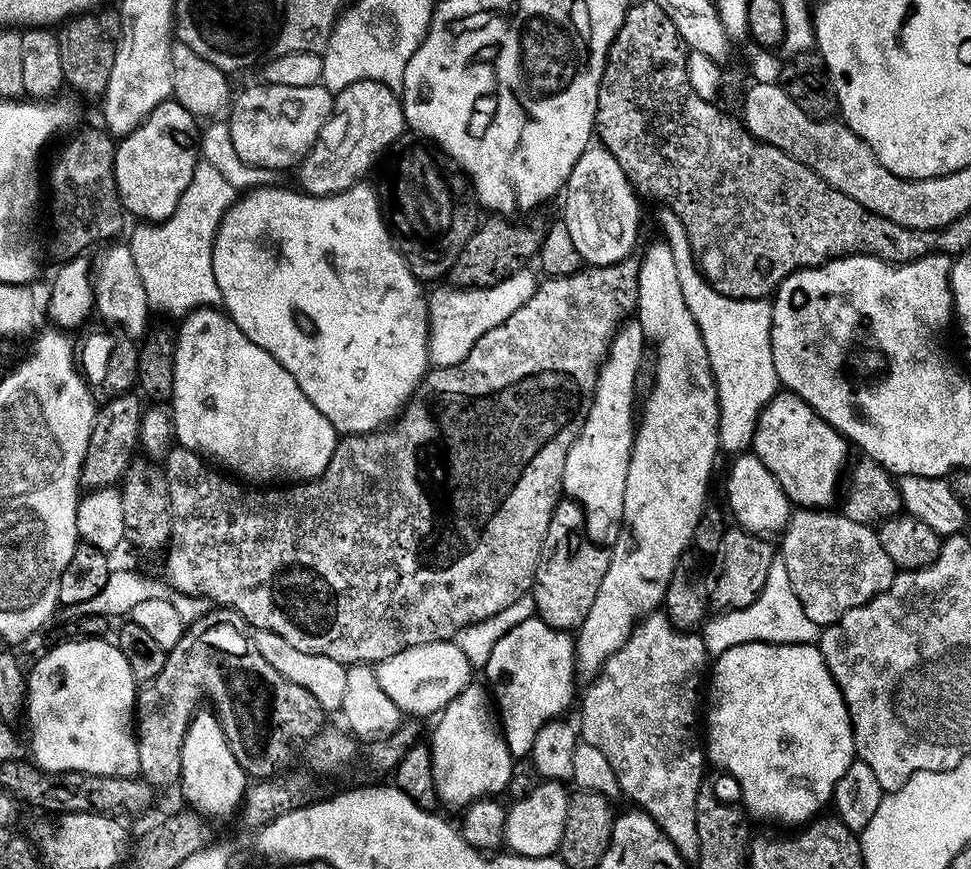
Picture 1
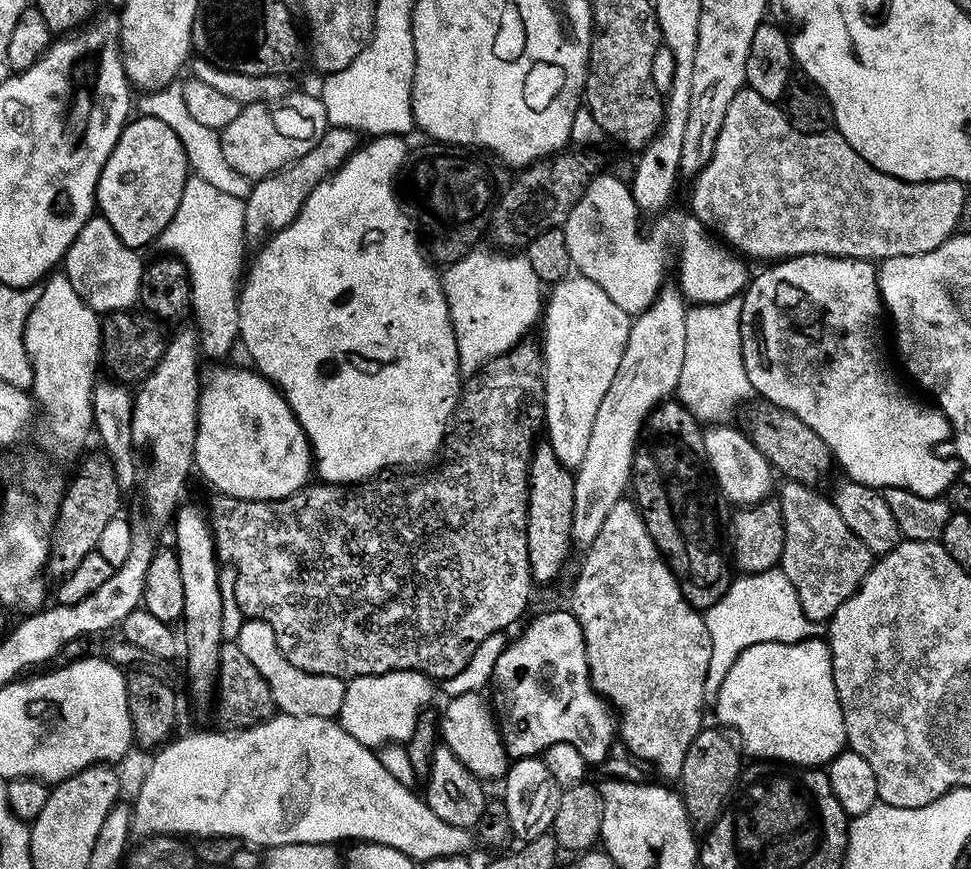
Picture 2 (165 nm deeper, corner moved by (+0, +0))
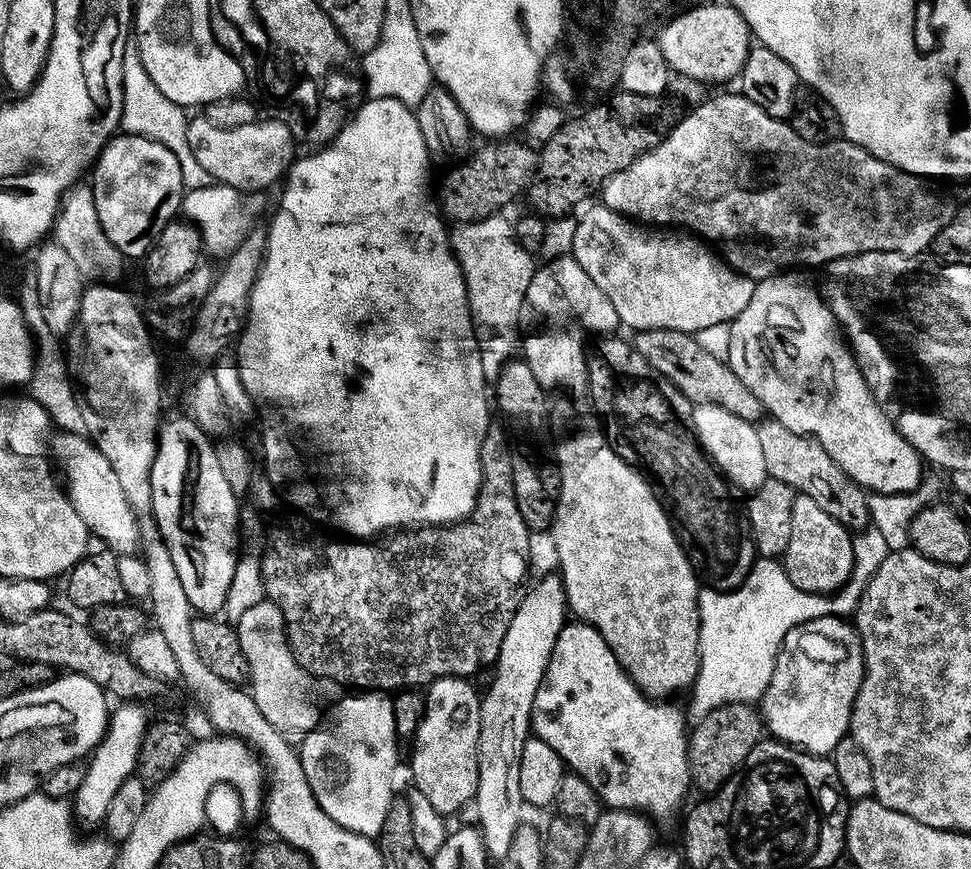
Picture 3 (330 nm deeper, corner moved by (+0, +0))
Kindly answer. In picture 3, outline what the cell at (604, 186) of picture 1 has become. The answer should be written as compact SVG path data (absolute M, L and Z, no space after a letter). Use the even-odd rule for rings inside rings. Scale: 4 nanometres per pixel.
M595 206L583 217L577 219L574 230L574 246L571 256L594 278L594 286L610 298L623 327L639 330L641 328L669 328L683 332L696 332L715 323L727 324L735 320L746 302L754 294L756 284L737 269L728 267L719 255L708 253L709 245L692 234L675 236L675 231L661 230L656 226L645 226L635 220L620 215L619 212L603 206Z

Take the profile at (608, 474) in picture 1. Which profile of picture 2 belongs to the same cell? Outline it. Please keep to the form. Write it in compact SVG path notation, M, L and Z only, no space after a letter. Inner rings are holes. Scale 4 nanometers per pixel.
M579 274L569 275L567 280L561 280L559 284L551 289L552 292L547 293L546 303L543 305L542 325L544 324L544 348L542 344L542 387L544 390L544 422L546 425L546 440L552 445L554 454L558 454L558 458L570 470L576 470L586 454L587 443L591 436L591 430L594 427L594 418L598 411L598 406L602 403L602 398L606 395L606 390L610 389L610 382L614 379L614 374L618 371L618 364L622 359L623 351L626 348L627 336L630 334L632 320L629 313L622 310L622 306L618 306L618 302L614 302L614 298L610 298L610 294L606 294L606 290L602 290L602 286L595 284L593 280L587 280L586 277Z

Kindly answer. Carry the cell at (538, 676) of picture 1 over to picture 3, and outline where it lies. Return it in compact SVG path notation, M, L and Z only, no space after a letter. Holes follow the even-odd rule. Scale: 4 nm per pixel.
M568 622L565 623L554 642L552 657L549 658L548 665L545 668L543 684L537 690L537 696L534 698L530 728L535 739L546 742L546 746L553 748L575 775L580 776L586 782L590 782L590 786L598 794L601 805L607 806L609 809L622 808L639 812L653 821L659 822L659 820L670 819L679 810L680 803L684 800L684 795L687 794L688 788L690 789L690 777L688 774L688 738L690 732L686 727L685 709L681 705L679 708L678 705L672 703L676 702L665 702L660 698L645 696L638 685L624 673L624 668L614 658L610 646L606 646L602 634L598 634L596 628L591 628L591 626L583 622Z

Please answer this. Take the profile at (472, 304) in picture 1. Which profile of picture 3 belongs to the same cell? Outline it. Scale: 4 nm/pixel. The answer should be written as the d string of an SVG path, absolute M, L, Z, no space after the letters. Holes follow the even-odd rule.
M504 214L487 216L481 220L473 220L471 224L457 223L456 229L451 229L450 243L456 261L464 275L466 290L468 291L468 309L472 315L472 325L476 327L476 340L480 344L480 357L482 358L482 374L485 381L494 382L504 363L513 359L518 352L518 340L512 336L504 336L500 344L492 339L496 332L492 328L484 328L488 320L484 311L500 312L504 308L503 296L512 300L508 308L508 320L514 326L520 324L520 312L524 308L526 290L532 281L538 267L533 253L522 250L516 240L516 229L511 219L507 220Z

